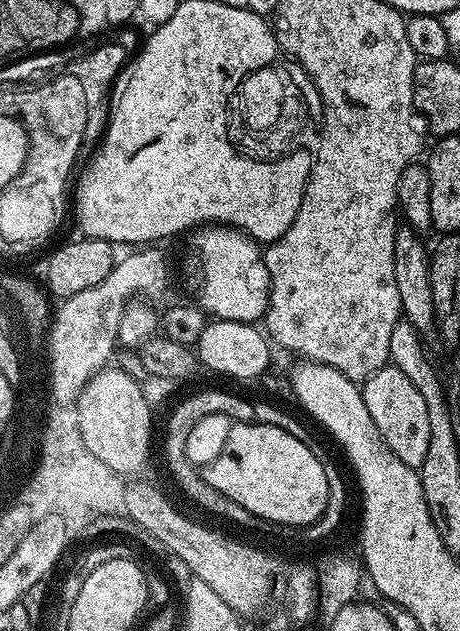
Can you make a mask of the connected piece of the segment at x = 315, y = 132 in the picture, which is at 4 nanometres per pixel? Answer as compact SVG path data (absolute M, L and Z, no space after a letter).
M287 72L281 74L283 82L284 100L281 104L281 112L275 124L263 131L253 131L245 124L243 115L244 103L240 91L235 91L226 101L227 135L236 149L250 157L258 158L260 161L275 161L284 158L285 155L295 151L314 149L319 143L319 124L311 114L311 102L307 99L308 85L304 84L293 74Z

